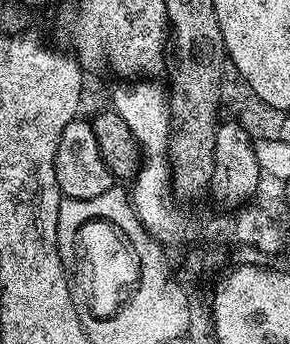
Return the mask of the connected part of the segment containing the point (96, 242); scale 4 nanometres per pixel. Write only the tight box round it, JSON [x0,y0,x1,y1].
[57,218,144,321]

